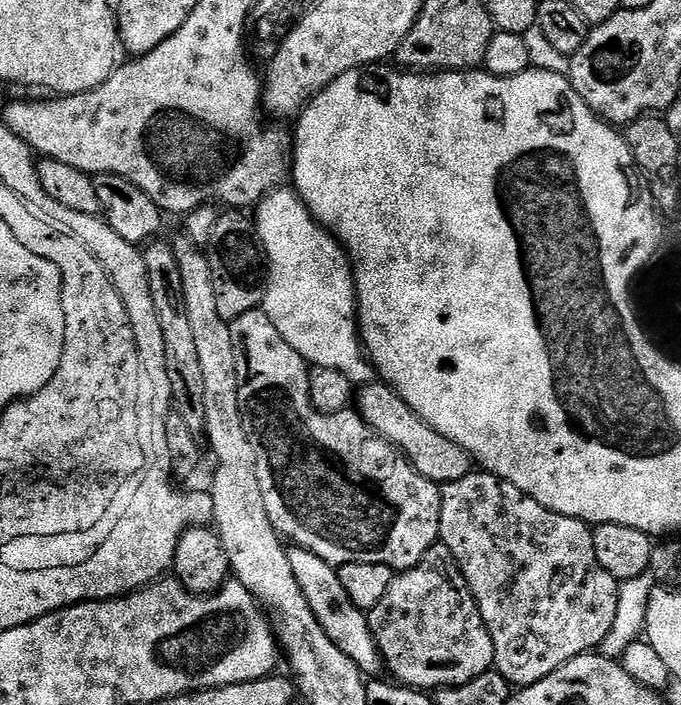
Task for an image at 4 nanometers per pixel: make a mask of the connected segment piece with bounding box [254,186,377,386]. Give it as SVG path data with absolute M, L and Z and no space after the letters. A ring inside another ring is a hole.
M288 186L275 188L259 204L255 205L254 223L266 257L266 287L262 311L274 322L278 334L302 354L312 366L326 366L338 370L350 378L353 386L363 386L377 379L376 370L364 351L358 323L358 299L356 274L343 244L312 216L312 211L300 193Z

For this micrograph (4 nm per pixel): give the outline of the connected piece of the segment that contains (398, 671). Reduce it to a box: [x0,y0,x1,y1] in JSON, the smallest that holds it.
[367,542,495,688]

